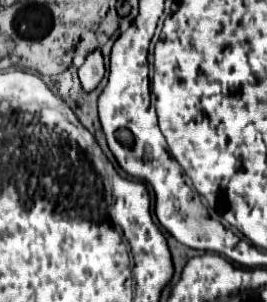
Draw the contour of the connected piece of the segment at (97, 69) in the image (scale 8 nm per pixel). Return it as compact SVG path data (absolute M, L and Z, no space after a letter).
M96 48L94 52L90 52L86 56L86 60L82 62L82 66L78 68L78 76L80 76L82 88L86 92L90 92L92 88L98 86L98 82L104 76L104 56L102 56L102 50L100 48Z

